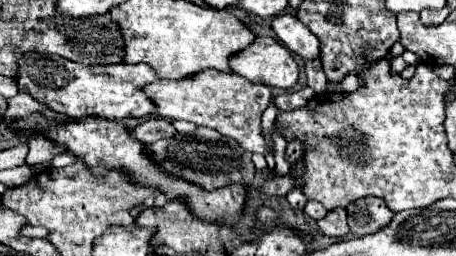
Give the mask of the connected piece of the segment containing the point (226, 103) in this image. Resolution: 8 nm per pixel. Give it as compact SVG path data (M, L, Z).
M206 69L198 75L190 75L190 79L158 79L142 87L142 91L152 99L152 103L156 103L156 115L170 121L184 119L194 125L210 127L220 135L232 137L246 151L266 155L266 141L262 139L260 117L272 99L268 85L254 85L236 73Z

